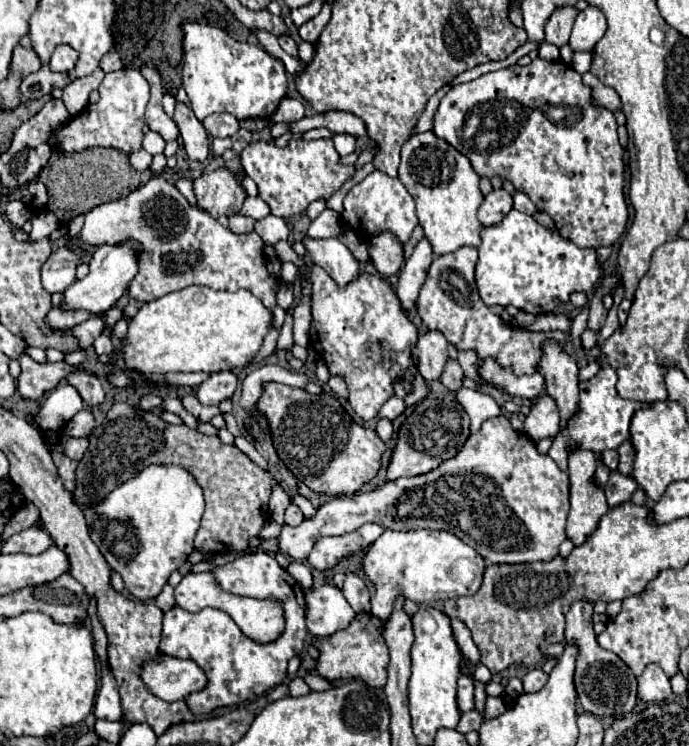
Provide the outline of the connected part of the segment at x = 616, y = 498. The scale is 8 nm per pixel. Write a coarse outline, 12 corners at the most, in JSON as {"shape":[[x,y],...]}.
{"shape":[[613,471],[605,487],[609,507],[629,501],[637,483]]}

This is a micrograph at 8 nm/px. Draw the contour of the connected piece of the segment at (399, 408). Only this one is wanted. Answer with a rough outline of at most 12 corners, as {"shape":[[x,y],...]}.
{"shape":[[391,399],[381,407],[379,419],[395,421],[405,411],[403,399]]}

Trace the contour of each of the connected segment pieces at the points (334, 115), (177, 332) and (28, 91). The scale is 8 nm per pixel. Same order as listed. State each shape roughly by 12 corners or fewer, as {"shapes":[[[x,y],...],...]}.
{"shapes":[[[327,111],[293,125],[277,123],[271,140],[291,131],[324,127],[333,133],[365,135],[365,123],[347,111]],[[189,285],[129,319],[145,373],[249,365],[273,311],[251,291]],[[47,65],[21,81],[25,101],[69,85],[67,75]]]}

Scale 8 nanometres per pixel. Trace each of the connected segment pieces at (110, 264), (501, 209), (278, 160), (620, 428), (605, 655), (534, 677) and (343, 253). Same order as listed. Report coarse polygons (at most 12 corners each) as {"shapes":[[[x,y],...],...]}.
{"shapes":[[[101,245],[65,309],[105,313],[131,285],[143,247]],[[493,189],[479,207],[479,221],[495,225],[511,211],[513,197]],[[331,139],[255,141],[245,175],[283,219],[355,177]],[[615,367],[579,383],[579,413],[549,457],[565,471],[571,443],[601,453],[631,437],[635,411]],[[575,601],[565,641],[577,643],[575,689],[585,711],[623,715],[637,679],[597,645],[593,603]],[[531,669],[523,677],[525,693],[543,689],[547,677],[541,669]],[[305,237],[313,263],[341,289],[359,279],[359,261],[337,237]]]}

